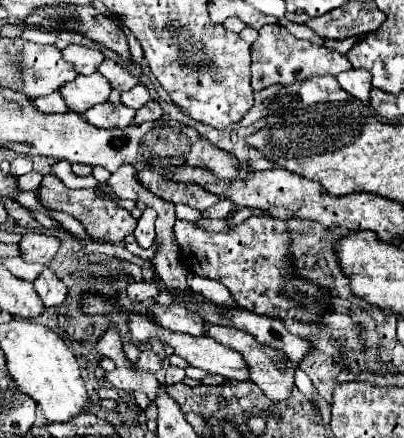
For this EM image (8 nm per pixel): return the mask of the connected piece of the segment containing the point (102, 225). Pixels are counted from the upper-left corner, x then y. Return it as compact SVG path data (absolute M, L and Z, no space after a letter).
M52 174L43 176L39 186L39 196L41 203L53 210L60 210L82 222L86 234L96 240L96 242L122 242L124 236L132 234L136 228L136 220L130 218L130 212L120 208L110 196L96 196L94 190L70 190L66 188L60 179Z

